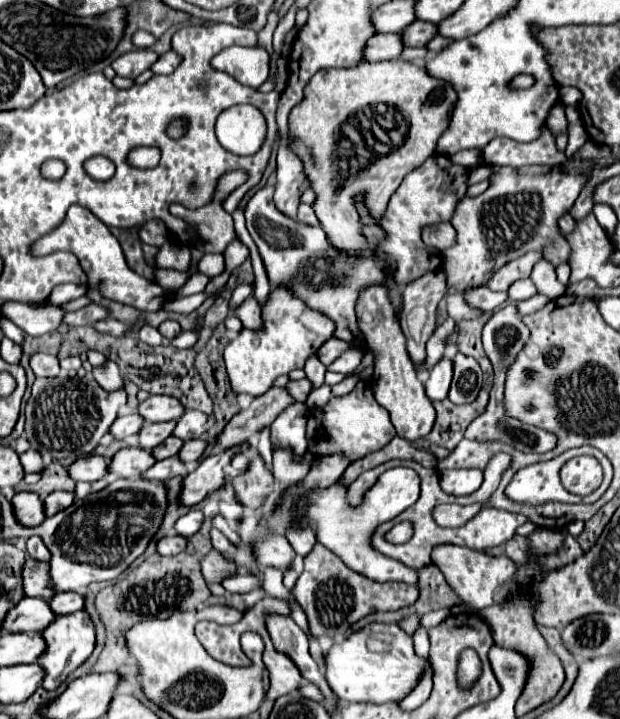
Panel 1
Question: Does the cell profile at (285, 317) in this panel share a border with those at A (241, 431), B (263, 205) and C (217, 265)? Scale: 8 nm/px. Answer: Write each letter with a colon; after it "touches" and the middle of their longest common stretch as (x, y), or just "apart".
A: touches (264, 393)
B: touches (308, 306)
C: apart

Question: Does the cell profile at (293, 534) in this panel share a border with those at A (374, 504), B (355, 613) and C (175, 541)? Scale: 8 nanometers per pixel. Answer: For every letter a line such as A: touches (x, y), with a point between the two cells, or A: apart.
A: touches (304, 523)
B: touches (304, 559)
C: apart

